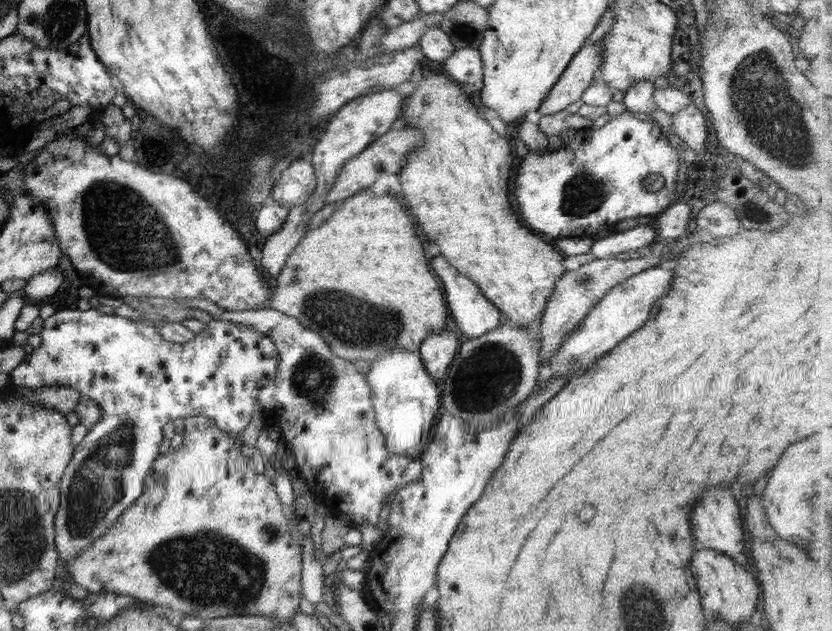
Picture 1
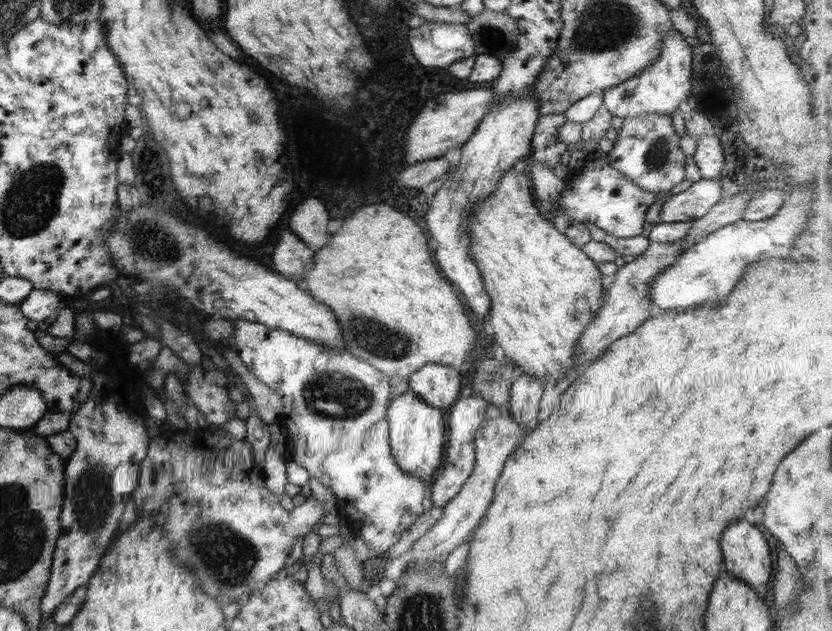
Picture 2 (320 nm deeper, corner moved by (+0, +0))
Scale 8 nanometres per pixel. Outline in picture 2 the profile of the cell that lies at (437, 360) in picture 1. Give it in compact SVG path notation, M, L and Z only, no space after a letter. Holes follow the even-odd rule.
M428 364L409 376L410 391L430 406L448 410L460 398L460 376L456 370Z

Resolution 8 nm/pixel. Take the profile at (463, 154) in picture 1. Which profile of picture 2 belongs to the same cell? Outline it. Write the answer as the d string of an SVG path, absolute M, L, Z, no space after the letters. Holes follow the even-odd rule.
M514 168L505 172L493 194L479 200L475 206L468 230L472 238L470 256L474 256L484 278L484 288L492 298L489 312L494 340L503 348L509 362L520 366L523 374L539 378L545 385L566 379L577 368L579 338L595 319L607 294L602 287L603 274L598 263L542 216L531 186L532 181L526 173L518 173Z

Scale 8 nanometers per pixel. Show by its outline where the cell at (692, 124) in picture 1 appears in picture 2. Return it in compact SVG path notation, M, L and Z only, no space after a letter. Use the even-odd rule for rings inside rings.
M718 132L707 134L697 142L694 160L700 168L702 179L713 179L719 176L725 165L724 150Z

